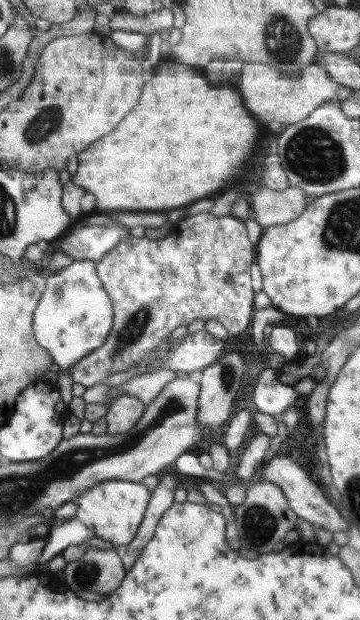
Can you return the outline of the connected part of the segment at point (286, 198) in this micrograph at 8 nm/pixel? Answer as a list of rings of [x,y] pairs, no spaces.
[[[262,185],[245,197],[250,201],[253,220],[261,228],[291,222],[301,215],[310,200],[301,189],[295,187],[274,191]]]

